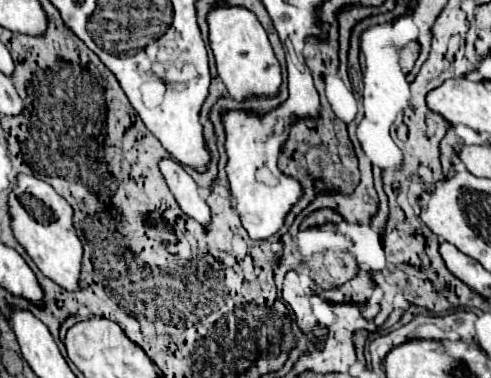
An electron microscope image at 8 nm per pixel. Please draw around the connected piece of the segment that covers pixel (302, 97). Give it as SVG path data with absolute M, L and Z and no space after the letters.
M298 74L298 78L288 78L288 88L290 98L280 108L268 112L266 122L262 122L260 116L246 114L242 110L228 112L222 118L226 128L226 174L232 188L232 202L236 212L242 216L242 226L254 240L268 240L276 236L284 226L284 218L302 196L300 182L280 172L276 160L282 154L284 142L288 140L292 122L302 118L316 120L320 114L320 100L310 74Z

